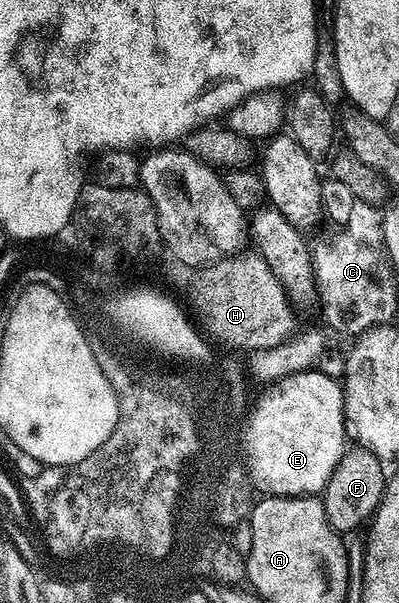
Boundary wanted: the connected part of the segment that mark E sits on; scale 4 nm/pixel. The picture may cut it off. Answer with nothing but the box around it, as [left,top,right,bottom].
[254,369,348,496]

